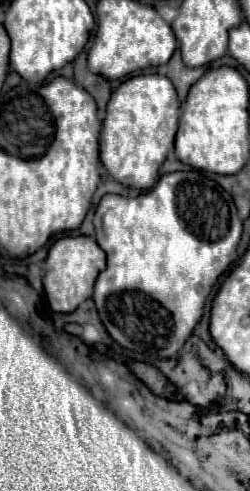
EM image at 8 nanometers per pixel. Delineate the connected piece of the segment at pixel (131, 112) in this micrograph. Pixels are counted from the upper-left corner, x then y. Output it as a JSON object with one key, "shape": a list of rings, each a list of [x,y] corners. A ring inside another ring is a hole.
{"shape":[[[142,74],[122,82],[108,102],[100,134],[100,160],[108,174],[128,188],[150,190],[166,154],[174,148],[178,112],[180,100],[166,76]]]}

